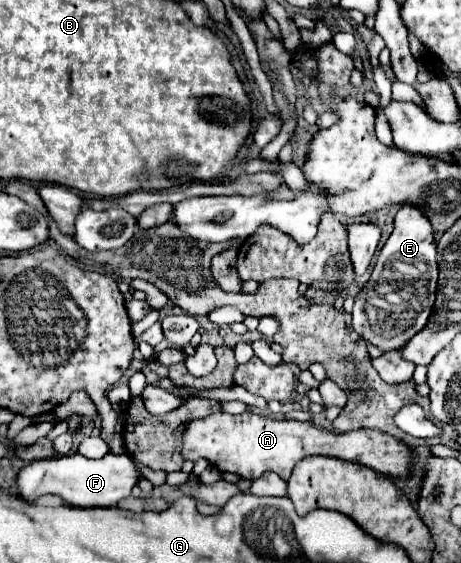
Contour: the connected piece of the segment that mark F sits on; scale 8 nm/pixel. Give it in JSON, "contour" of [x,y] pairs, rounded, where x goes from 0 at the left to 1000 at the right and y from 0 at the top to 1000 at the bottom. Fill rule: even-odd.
{"contour":[[[171,805],[141,808],[102,819],[67,819],[37,840],[37,879],[59,890],[76,890],[98,879],[124,879],[154,901],[245,901],[262,886],[284,879],[302,840],[293,837],[280,808],[232,805],[219,815],[189,815]]]}

